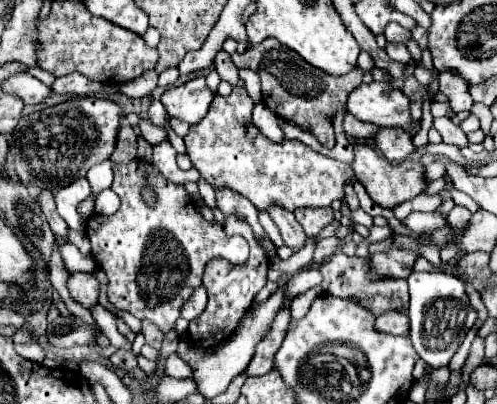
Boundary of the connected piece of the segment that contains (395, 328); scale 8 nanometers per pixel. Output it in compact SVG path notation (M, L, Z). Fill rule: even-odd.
M388 311L374 321L374 329L390 335L408 335L410 333L408 315L402 315L398 311Z

